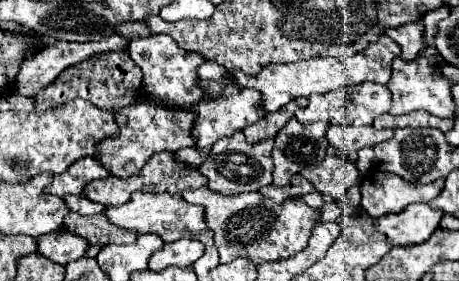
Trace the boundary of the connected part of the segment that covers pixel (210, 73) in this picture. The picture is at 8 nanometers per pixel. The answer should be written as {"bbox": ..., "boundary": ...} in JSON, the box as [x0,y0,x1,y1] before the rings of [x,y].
{"bbox":[198,60,226,82],"boundary":[[[206,60],[206,62],[198,68],[198,76],[200,76],[200,80],[204,80],[204,82],[210,82],[210,80],[220,82],[220,78],[224,78],[224,74],[226,74],[224,66],[220,66],[220,64],[216,64],[216,62],[210,62],[210,60]]]}

